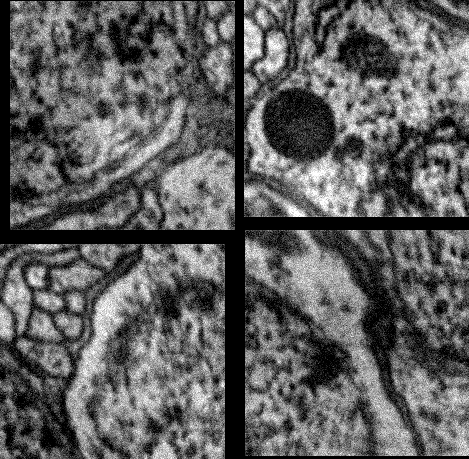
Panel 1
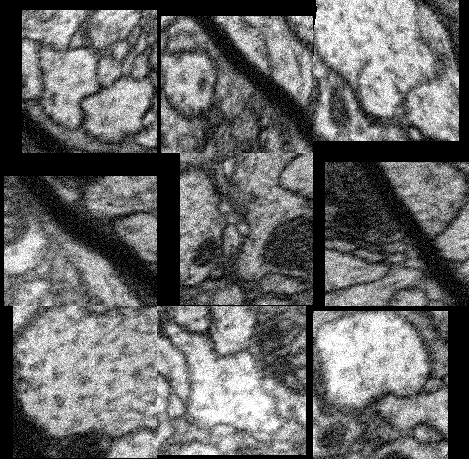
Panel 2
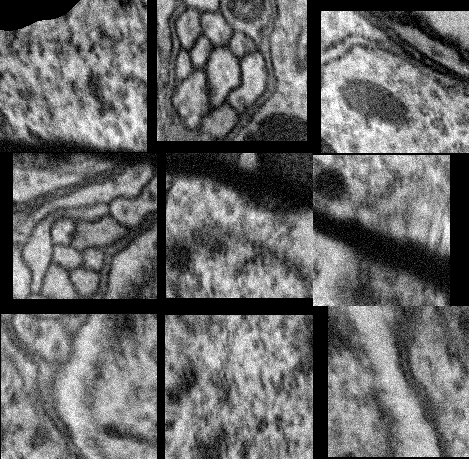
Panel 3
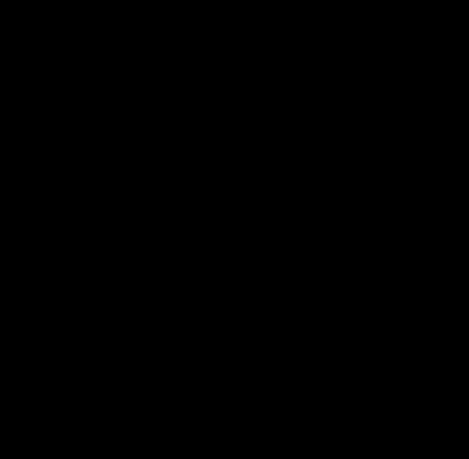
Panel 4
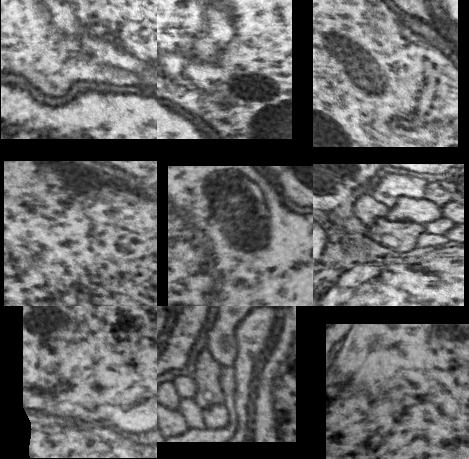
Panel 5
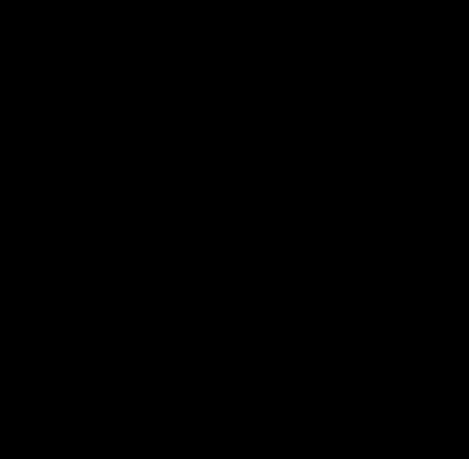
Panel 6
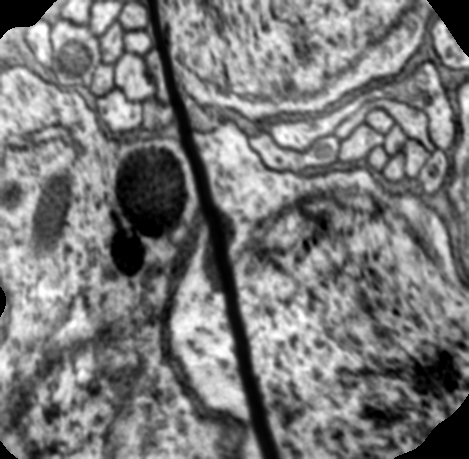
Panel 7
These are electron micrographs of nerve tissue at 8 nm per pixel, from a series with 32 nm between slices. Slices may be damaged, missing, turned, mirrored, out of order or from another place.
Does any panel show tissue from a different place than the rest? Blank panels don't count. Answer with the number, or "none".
2

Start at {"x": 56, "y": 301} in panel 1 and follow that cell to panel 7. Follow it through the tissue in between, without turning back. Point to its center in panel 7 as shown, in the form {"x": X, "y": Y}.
{"x": 396, "y": 139}

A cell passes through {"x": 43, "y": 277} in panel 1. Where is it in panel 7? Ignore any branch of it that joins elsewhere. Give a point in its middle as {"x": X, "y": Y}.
{"x": 381, "y": 120}

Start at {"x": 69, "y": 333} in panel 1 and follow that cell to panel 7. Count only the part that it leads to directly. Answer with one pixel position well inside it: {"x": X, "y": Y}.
{"x": 396, "y": 168}

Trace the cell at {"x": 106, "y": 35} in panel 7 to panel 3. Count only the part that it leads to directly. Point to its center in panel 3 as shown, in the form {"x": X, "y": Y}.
{"x": 214, "y": 28}

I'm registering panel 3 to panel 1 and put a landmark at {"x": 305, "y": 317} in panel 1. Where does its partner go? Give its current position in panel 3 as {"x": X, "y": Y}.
{"x": 301, "y": 275}

